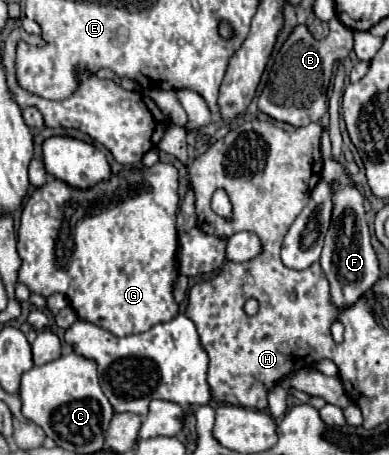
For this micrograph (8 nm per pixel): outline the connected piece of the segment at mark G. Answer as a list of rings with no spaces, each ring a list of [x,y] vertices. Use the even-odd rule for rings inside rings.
[[[157,162],[151,168],[147,166],[139,166],[139,168],[129,168],[125,172],[127,176],[121,174],[113,174],[109,180],[101,180],[97,182],[93,188],[89,190],[81,190],[81,188],[73,188],[57,178],[47,178],[47,182],[37,188],[27,204],[23,206],[23,214],[21,214],[21,224],[19,224],[19,232],[17,232],[17,254],[21,258],[21,268],[19,268],[19,282],[23,282],[31,292],[41,294],[41,296],[51,296],[51,294],[63,294],[69,300],[69,306],[75,310],[79,320],[97,324],[105,330],[109,330],[115,336],[129,336],[129,334],[139,334],[149,330],[151,326],[159,324],[159,322],[167,322],[173,316],[179,314],[179,304],[173,300],[173,282],[177,280],[177,230],[175,230],[175,214],[177,214],[177,206],[179,206],[179,196],[177,196],[177,186],[179,186],[179,176],[177,176],[177,168],[171,164],[163,164]]]

